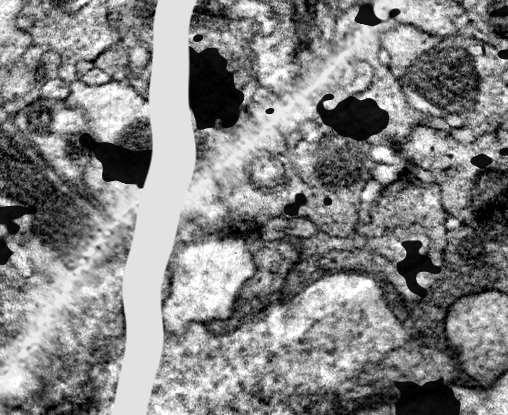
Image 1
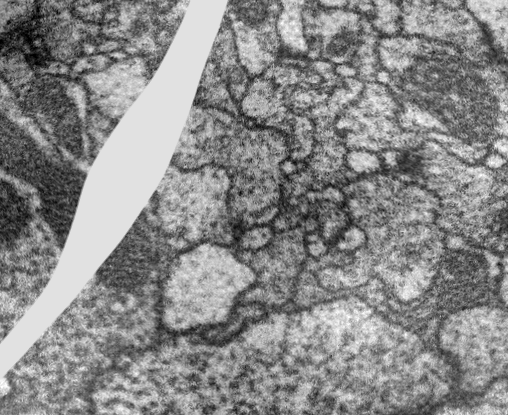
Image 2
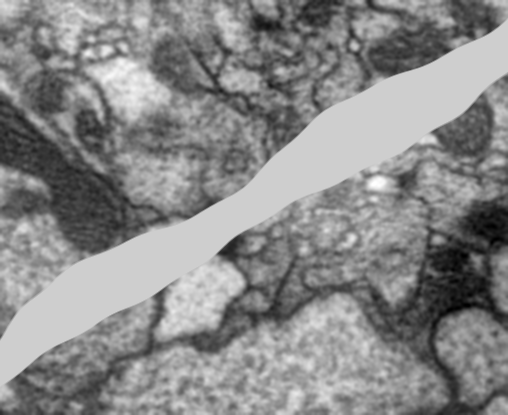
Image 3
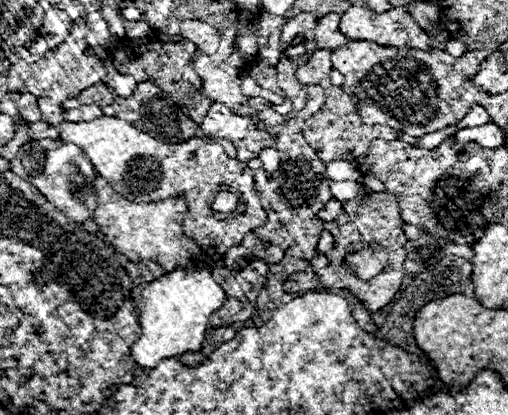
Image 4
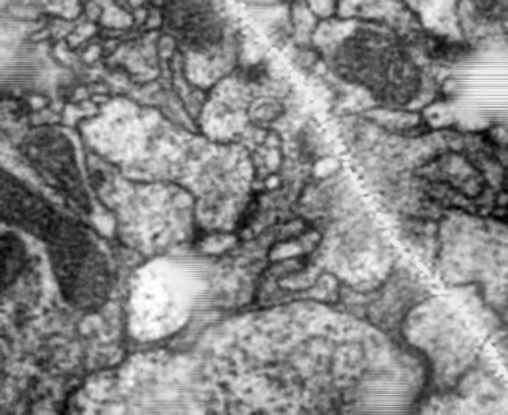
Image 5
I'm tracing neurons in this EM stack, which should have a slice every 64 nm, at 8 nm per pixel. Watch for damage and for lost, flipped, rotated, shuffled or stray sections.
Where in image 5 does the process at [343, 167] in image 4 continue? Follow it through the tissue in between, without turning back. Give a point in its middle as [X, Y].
[326, 167]

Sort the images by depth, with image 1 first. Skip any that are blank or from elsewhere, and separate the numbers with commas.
1, 4, 3, 2, 5

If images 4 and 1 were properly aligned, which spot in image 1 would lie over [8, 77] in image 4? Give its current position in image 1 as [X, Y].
[33, 32]

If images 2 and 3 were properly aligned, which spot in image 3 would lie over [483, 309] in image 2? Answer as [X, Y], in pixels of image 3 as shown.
[472, 310]

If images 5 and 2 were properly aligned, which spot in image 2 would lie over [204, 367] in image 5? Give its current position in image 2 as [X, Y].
[242, 359]

